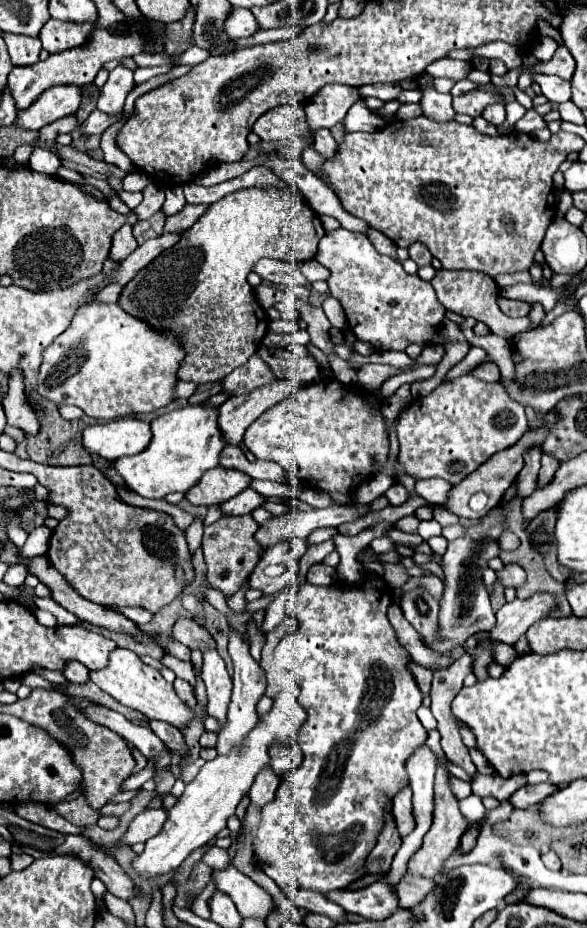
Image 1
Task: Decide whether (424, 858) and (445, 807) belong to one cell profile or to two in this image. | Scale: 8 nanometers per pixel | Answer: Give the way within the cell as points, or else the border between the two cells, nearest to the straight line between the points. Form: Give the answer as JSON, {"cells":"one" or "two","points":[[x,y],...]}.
{"cells":"one","points":[[441,834]]}

